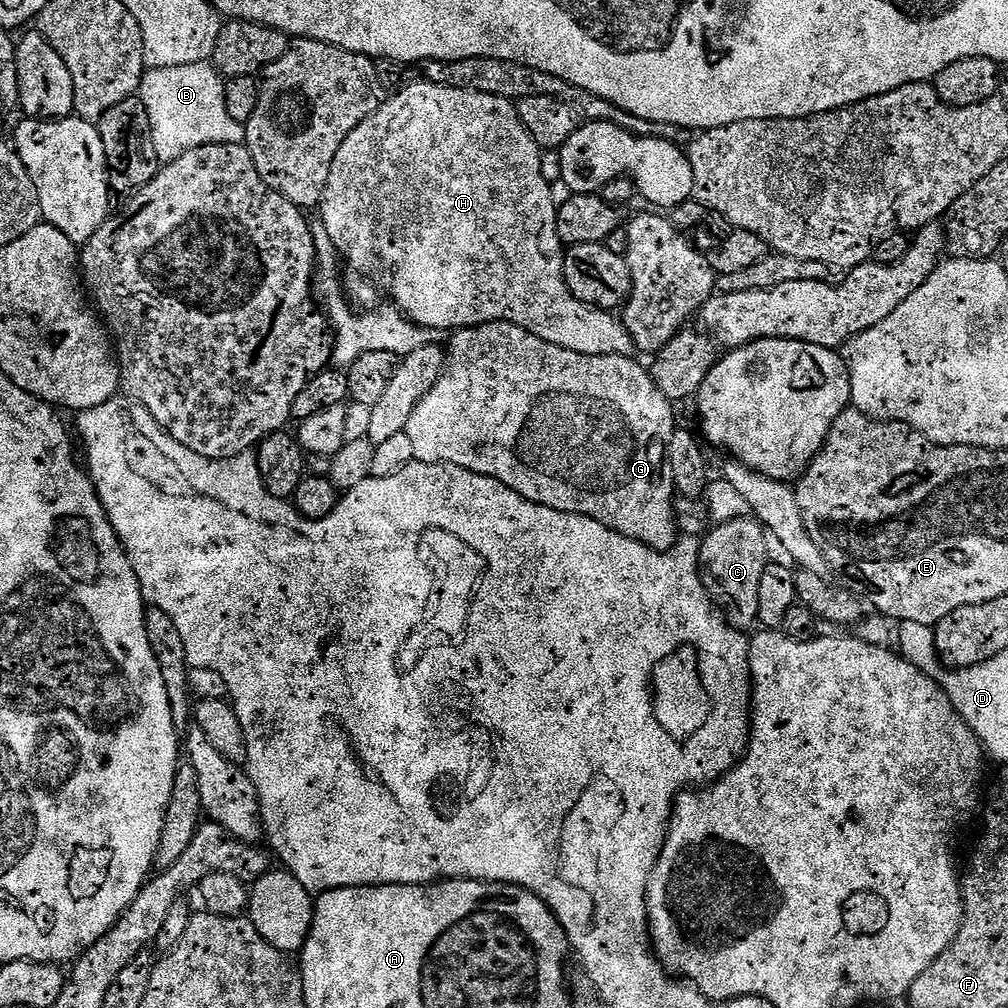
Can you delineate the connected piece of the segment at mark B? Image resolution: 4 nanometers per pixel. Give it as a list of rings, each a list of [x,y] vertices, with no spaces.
[[[211,62],[145,71],[138,95],[142,106],[146,106],[146,114],[150,114],[154,154],[158,154],[161,165],[174,162],[174,158],[182,158],[182,154],[198,146],[244,144],[244,125],[234,122],[226,111],[224,81],[225,77]]]

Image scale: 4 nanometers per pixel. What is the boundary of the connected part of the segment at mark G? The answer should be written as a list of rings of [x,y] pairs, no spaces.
[[[505,320],[498,322],[490,322],[489,324],[479,324],[473,328],[462,328],[451,333],[452,341],[446,347],[446,363],[444,373],[438,378],[438,382],[434,386],[434,390],[430,390],[422,398],[422,402],[418,402],[418,406],[414,410],[414,414],[410,414],[410,422],[406,429],[410,442],[414,445],[414,454],[416,460],[421,464],[453,464],[454,466],[462,466],[466,470],[470,470],[474,474],[482,474],[494,478],[498,482],[502,482],[506,486],[510,486],[510,490],[514,490],[518,494],[522,494],[522,498],[526,498],[530,502],[538,502],[542,506],[550,506],[554,510],[562,510],[563,512],[573,512],[574,514],[582,514],[594,518],[594,522],[602,522],[602,526],[606,526],[610,530],[614,530],[618,534],[622,534],[626,538],[634,538],[638,542],[642,542],[646,546],[650,546],[659,552],[671,550],[676,545],[678,539],[678,529],[676,526],[676,505],[674,501],[677,499],[676,483],[672,481],[672,471],[668,465],[668,439],[677,430],[678,421],[676,421],[676,412],[672,409],[669,393],[657,390],[654,387],[654,378],[648,372],[647,367],[642,363],[639,364],[636,358],[632,356],[587,356],[586,354],[574,354],[574,350],[562,350],[562,346],[554,346],[550,342],[546,342],[542,338],[538,338],[534,334],[530,334],[526,330],[522,330],[522,326],[514,326]]]

